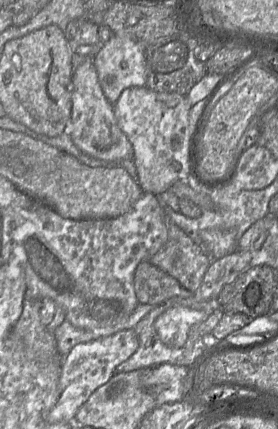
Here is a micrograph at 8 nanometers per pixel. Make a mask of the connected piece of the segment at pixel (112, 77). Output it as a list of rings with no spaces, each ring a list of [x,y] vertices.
[[[112,35],[94,57],[99,84],[111,104],[124,89],[146,85],[146,47],[128,37]]]

